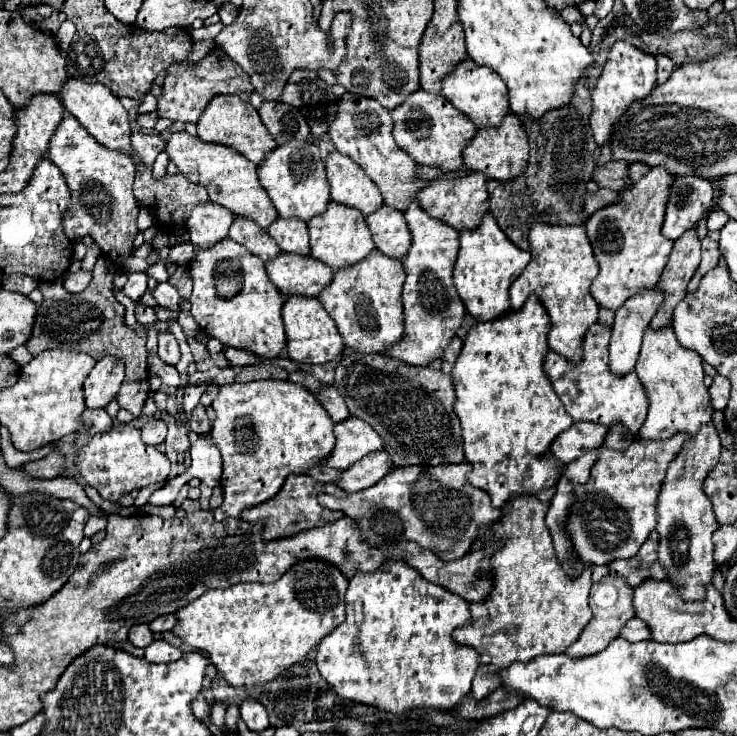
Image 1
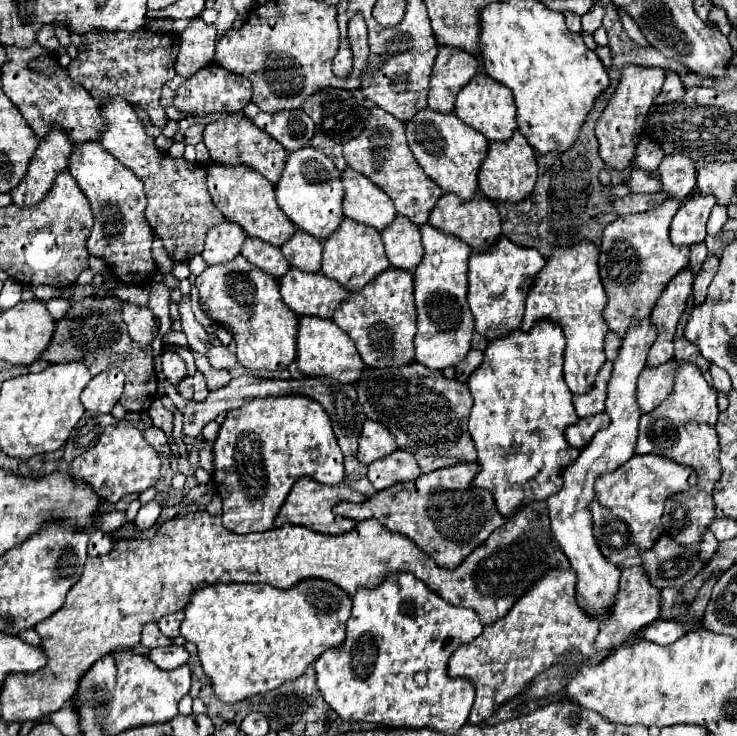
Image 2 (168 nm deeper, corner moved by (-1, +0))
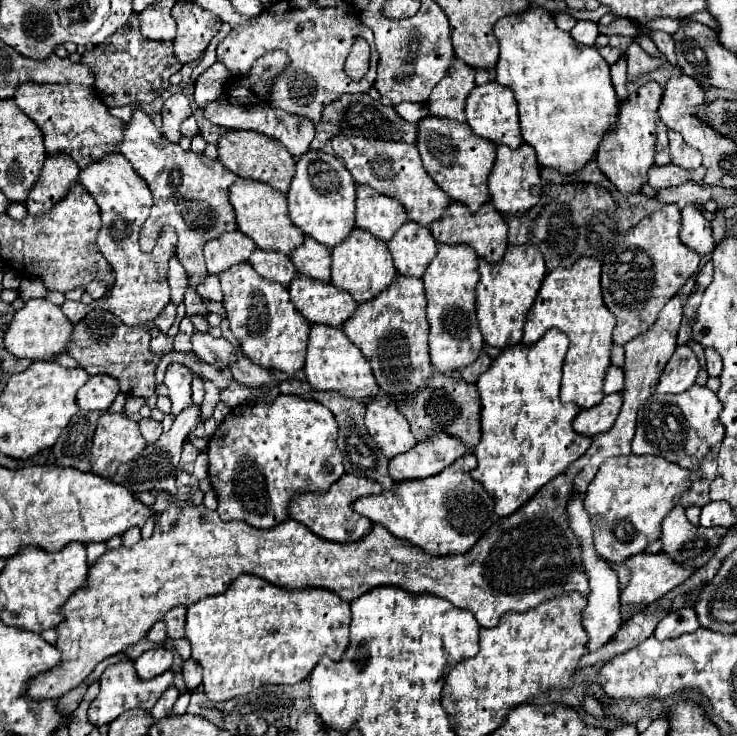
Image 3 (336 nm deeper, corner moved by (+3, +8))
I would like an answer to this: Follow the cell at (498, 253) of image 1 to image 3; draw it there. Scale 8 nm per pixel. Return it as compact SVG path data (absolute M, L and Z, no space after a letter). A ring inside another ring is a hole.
M531 244L509 246L505 258L497 264L479 260L479 274L481 280L477 284L477 320L485 342L495 348L521 344L527 312L531 310L531 304L535 302L535 296L541 288L543 276L547 274L539 248Z

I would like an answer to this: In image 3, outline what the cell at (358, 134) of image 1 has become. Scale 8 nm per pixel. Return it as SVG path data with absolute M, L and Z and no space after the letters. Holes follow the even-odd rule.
M335 136L331 140L331 146L333 146L333 152L345 162L347 170L353 174L357 184L371 186L379 194L397 198L405 206L409 220L417 224L423 224L429 228L435 220L443 218L443 212L451 204L451 198L425 172L419 150L413 144L353 138L353 136Z

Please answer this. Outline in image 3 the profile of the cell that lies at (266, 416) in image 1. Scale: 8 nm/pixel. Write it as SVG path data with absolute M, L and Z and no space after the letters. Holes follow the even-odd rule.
M277 396L271 404L243 404L233 408L209 440L209 480L219 500L221 520L243 520L255 528L273 528L289 518L293 496L303 492L327 492L343 474L343 456L337 448L335 416L315 400Z

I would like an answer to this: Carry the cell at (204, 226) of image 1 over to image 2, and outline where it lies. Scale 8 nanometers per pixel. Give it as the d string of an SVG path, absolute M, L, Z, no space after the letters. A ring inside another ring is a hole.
M223 220L209 228L201 256L207 264L221 264L233 260L239 254L243 240L245 240L243 228L239 228L239 224L235 222Z

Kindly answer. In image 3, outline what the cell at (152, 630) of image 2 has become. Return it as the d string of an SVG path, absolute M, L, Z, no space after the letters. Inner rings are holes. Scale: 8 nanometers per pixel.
M157 622L153 628L151 628L151 632L147 634L147 638L153 642L153 644L157 644L157 646L163 646L163 642L165 642L165 638L167 638L167 626L165 626L165 622Z

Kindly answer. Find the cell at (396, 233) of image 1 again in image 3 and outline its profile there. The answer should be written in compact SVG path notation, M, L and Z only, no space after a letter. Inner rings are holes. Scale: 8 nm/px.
M415 222L403 224L403 228L395 232L395 236L391 238L391 242L387 242L387 246L393 254L397 272L401 276L415 278L423 278L427 264L431 264L437 252L437 242L431 236L431 230Z

